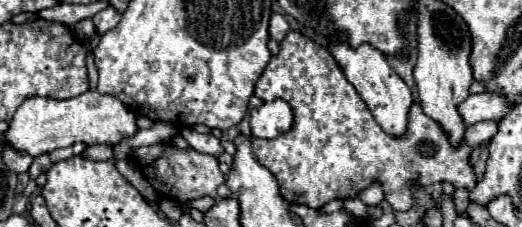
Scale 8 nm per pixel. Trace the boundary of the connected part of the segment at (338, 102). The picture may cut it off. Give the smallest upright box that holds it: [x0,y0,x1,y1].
[252,32,498,210]

